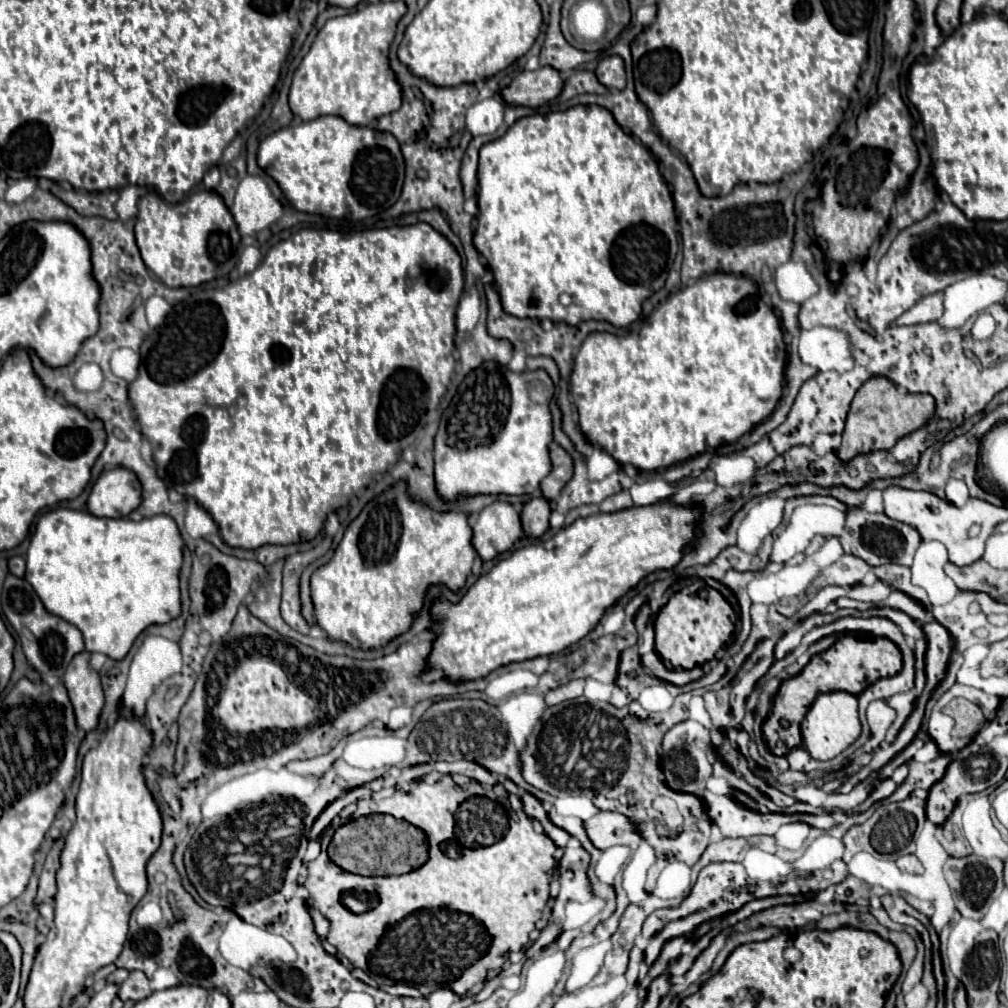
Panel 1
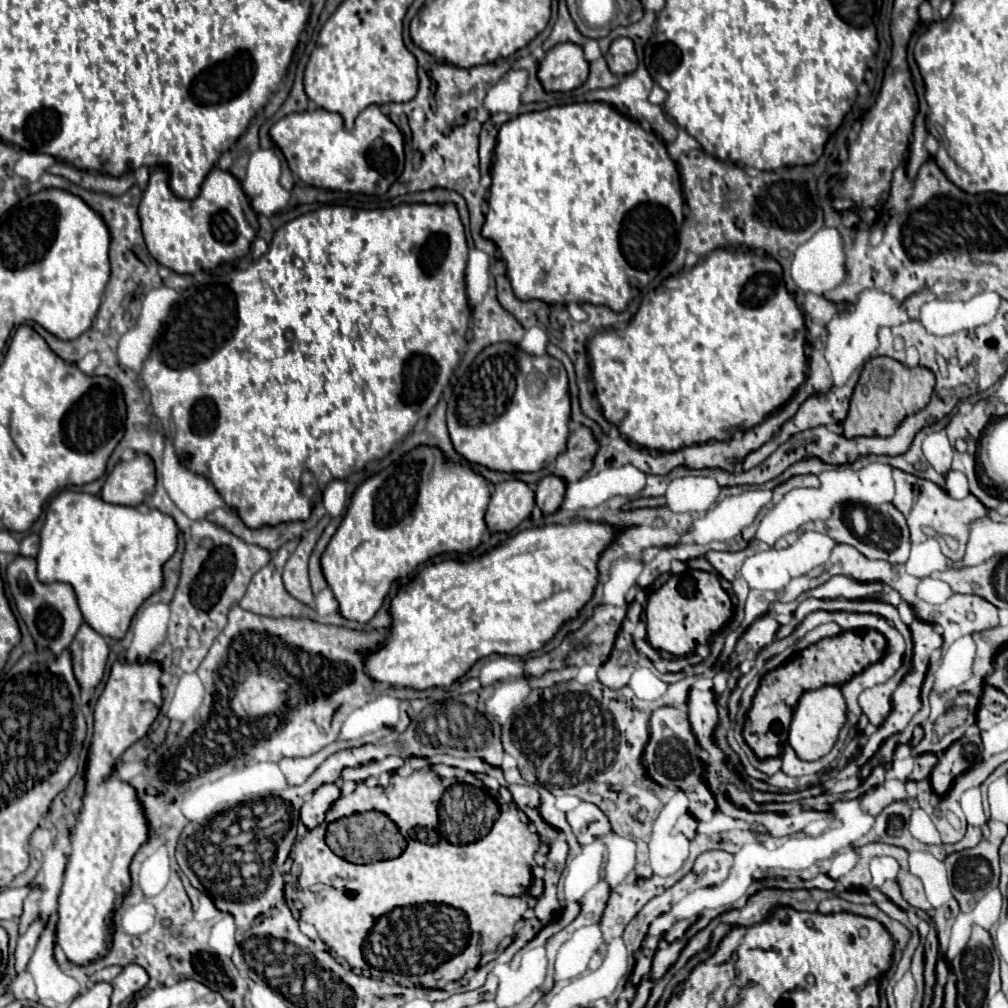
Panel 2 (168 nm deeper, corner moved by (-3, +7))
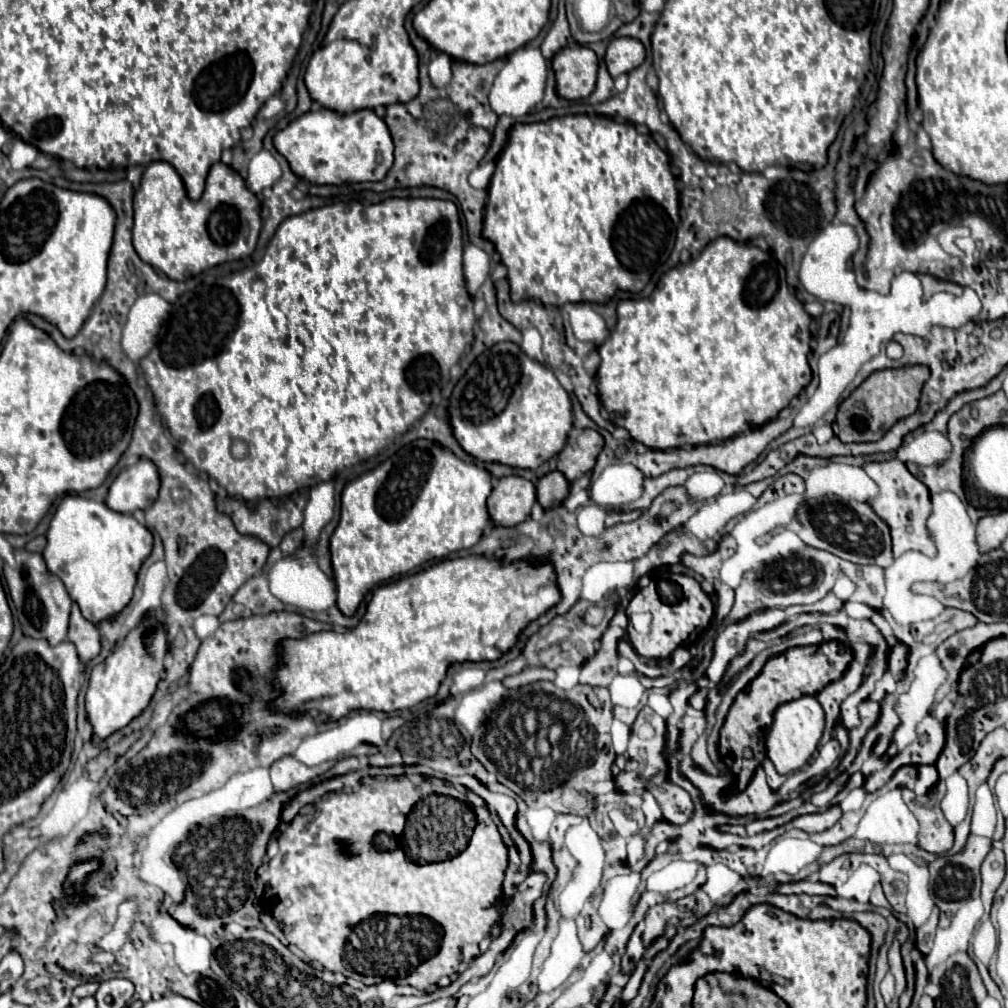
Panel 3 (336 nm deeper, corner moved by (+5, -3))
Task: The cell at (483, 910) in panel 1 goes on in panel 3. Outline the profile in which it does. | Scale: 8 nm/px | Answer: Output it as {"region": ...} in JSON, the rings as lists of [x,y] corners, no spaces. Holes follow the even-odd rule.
{"region":[[[375,778],[373,784],[369,786],[361,786],[357,792],[343,792],[343,790],[337,790],[337,792],[331,792],[329,798],[321,804],[319,808],[319,814],[313,822],[309,822],[305,826],[305,834],[301,838],[295,838],[295,842],[289,846],[285,844],[279,852],[279,872],[271,878],[267,890],[265,890],[265,896],[263,896],[263,906],[269,910],[271,908],[271,914],[283,924],[283,934],[285,934],[285,940],[287,944],[293,944],[297,946],[301,952],[305,952],[311,960],[317,960],[321,962],[327,970],[331,972],[341,972],[345,976],[347,974],[359,974],[361,982],[365,982],[367,986],[371,984],[379,984],[383,980],[391,980],[391,982],[397,982],[397,984],[409,984],[409,986],[415,986],[419,990],[427,988],[427,986],[433,986],[437,984],[443,976],[451,976],[451,974],[457,974],[461,970],[461,964],[463,960],[469,964],[471,958],[475,958],[479,954],[479,942],[489,938],[491,930],[493,930],[493,924],[499,920],[499,902],[503,898],[503,880],[505,880],[505,872],[509,866],[508,849],[501,840],[501,834],[497,830],[497,824],[493,822],[491,814],[487,808],[475,808],[475,814],[477,814],[477,826],[475,826],[475,832],[471,836],[471,842],[469,842],[469,848],[465,852],[461,852],[459,856],[451,858],[451,860],[445,860],[445,862],[429,862],[429,864],[415,864],[411,862],[403,849],[396,849],[393,851],[379,851],[373,844],[373,836],[377,832],[403,832],[405,830],[405,824],[407,824],[407,814],[413,810],[413,806],[417,804],[417,800],[421,798],[421,790],[415,788],[407,778],[403,780],[383,780],[383,778]],[[349,844],[351,852],[349,856],[345,856],[345,846]],[[399,916],[399,918],[397,918]],[[359,924],[359,926],[357,926]]]}

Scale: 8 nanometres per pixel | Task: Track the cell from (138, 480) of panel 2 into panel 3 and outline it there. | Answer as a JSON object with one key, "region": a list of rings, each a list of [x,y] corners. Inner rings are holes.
{"region":[[[139,460],[137,464],[125,468],[117,474],[117,478],[111,482],[105,504],[121,514],[131,514],[137,508],[145,510],[149,508],[159,490],[159,476],[157,468],[149,460]]]}

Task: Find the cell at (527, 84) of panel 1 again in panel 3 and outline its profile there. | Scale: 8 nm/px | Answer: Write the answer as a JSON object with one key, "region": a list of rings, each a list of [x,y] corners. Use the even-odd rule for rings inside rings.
{"region":[[[587,46],[559,50],[553,56],[551,68],[555,72],[555,90],[559,98],[579,100],[593,92],[597,78],[597,56]]]}

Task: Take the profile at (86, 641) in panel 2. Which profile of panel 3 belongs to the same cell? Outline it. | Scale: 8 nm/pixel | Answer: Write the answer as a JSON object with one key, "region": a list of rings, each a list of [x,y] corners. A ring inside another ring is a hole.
{"region":[[[73,604],[73,610],[71,610],[71,622],[69,622],[67,640],[77,648],[77,654],[79,654],[83,664],[93,660],[101,652],[99,628],[83,618],[83,614],[79,612],[77,604]]]}

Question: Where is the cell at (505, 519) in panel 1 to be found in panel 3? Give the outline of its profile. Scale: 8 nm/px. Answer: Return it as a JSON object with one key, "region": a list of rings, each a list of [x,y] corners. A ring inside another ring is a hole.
{"region":[[[509,476],[493,478],[492,492],[487,500],[489,516],[495,524],[503,528],[513,528],[521,524],[535,504],[535,488],[529,480]]]}

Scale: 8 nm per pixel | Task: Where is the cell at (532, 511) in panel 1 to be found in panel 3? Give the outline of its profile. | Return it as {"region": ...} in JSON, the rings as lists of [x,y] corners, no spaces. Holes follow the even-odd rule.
{"region":[[[549,472],[537,482],[537,502],[541,504],[543,510],[561,506],[567,492],[569,492],[569,482],[565,482],[565,476],[561,472]]]}

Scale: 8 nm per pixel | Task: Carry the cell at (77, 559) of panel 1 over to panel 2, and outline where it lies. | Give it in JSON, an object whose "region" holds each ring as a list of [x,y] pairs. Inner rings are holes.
{"region":[[[63,490],[47,506],[47,516],[41,528],[41,544],[37,554],[37,576],[45,584],[51,584],[51,582],[71,584],[77,594],[83,620],[99,634],[121,640],[137,608],[153,592],[161,588],[163,584],[161,568],[177,550],[177,532],[179,530],[175,520],[159,510],[141,514],[133,506],[109,504],[101,496]]]}

